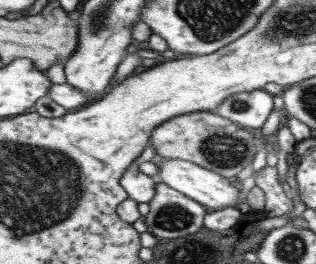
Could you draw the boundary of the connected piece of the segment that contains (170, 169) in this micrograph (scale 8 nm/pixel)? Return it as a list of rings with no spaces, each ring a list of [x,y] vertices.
[[[157,154],[152,162],[159,167],[158,173],[155,175],[155,178],[159,179],[156,179],[156,181],[164,182],[167,186],[197,201],[202,206],[216,211],[228,207],[236,208],[238,205],[238,199],[240,198],[238,195],[240,193],[239,185],[231,178],[222,177],[212,170],[204,169],[190,161],[164,159]]]

